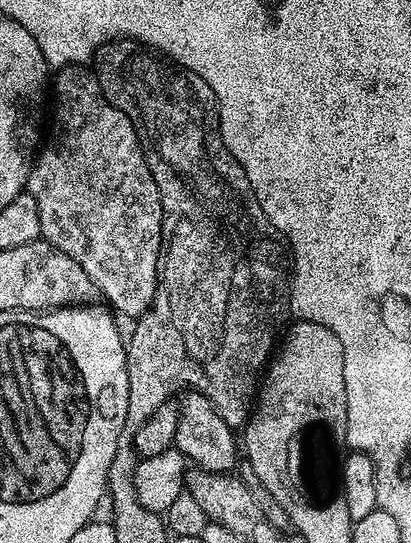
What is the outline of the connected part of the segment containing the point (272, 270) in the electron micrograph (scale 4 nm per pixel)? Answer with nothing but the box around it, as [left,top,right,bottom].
[94,39,290,429]

